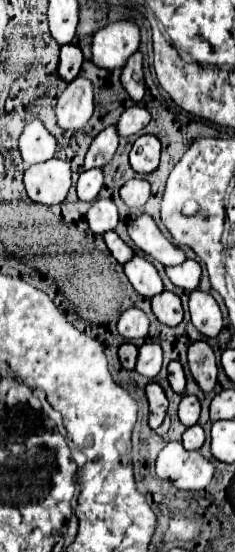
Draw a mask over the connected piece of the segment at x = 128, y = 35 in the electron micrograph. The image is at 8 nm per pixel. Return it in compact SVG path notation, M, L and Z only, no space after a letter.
M116 21L102 27L92 41L92 61L104 69L124 67L126 59L138 51L140 31L132 21Z

